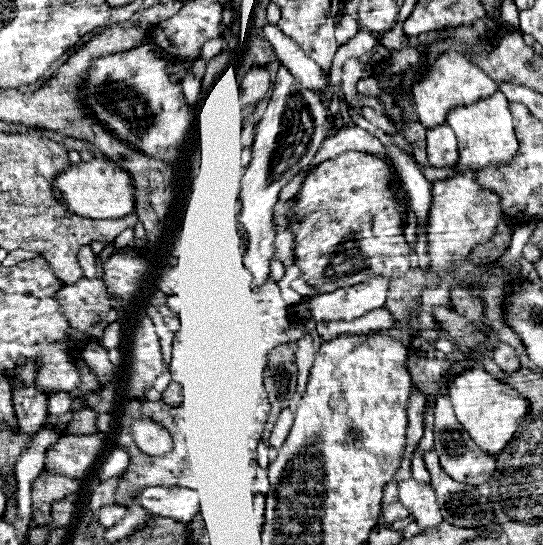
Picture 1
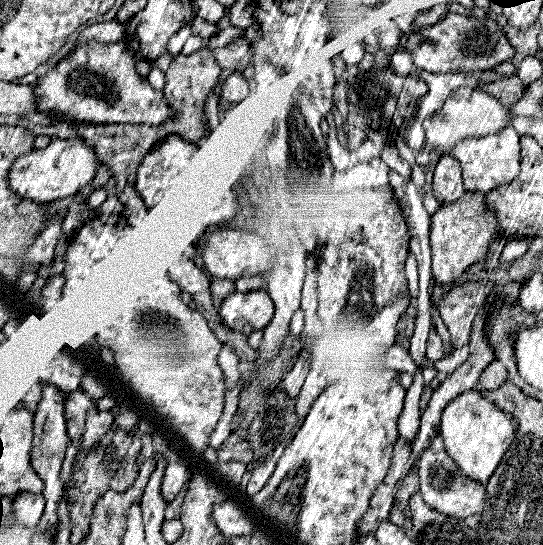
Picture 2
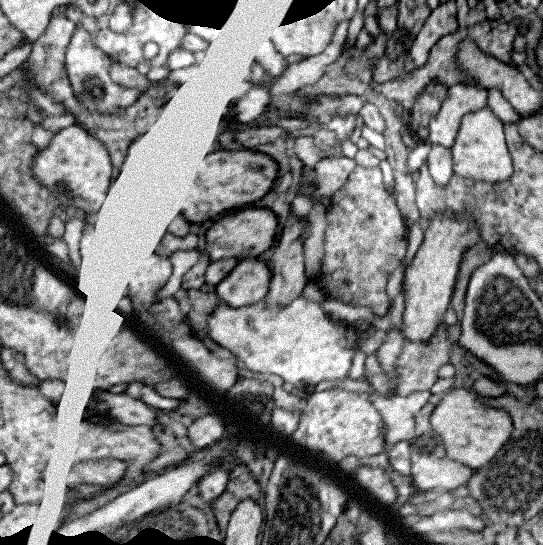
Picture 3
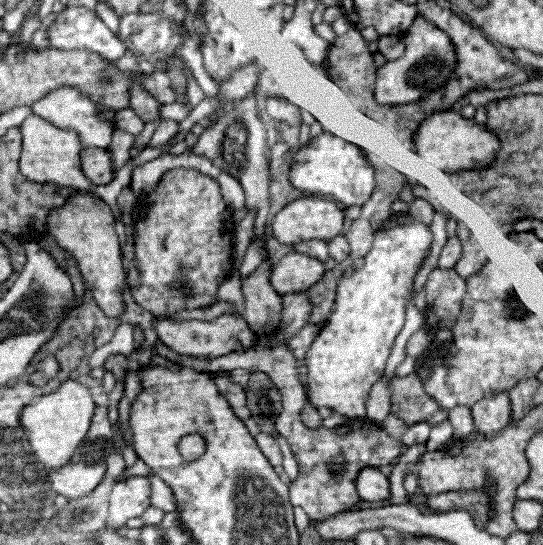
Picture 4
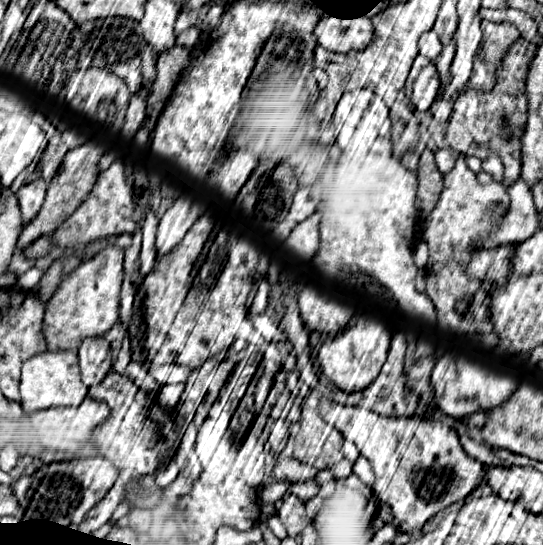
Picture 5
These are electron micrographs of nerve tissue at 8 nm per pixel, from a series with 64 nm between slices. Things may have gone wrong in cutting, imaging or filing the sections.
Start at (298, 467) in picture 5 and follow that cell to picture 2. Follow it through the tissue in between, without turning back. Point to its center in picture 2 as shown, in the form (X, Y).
(235, 56)

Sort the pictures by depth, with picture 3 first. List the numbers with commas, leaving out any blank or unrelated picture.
3, 4, 1, 2, 5

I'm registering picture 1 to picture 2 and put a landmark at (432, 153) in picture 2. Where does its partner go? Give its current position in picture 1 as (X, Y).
(425, 118)

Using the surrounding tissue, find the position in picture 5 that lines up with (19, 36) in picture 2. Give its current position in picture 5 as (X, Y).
(481, 536)

